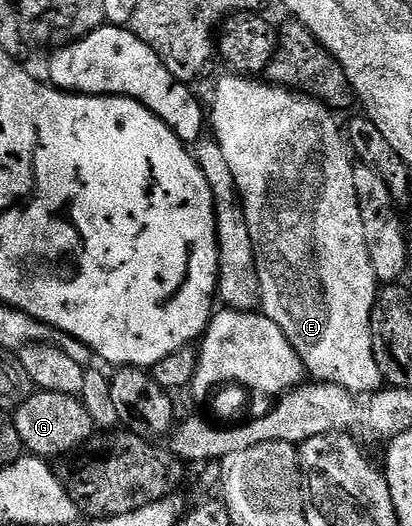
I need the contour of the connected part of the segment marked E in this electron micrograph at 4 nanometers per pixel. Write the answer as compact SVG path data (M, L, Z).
M226 74L226 77L214 88L214 109L211 112L209 109L208 124L209 127L210 124L214 127L213 135L220 149L224 150L225 161L232 170L235 185L238 187L238 193L246 211L248 230L252 230L252 242L256 250L256 271L260 273L261 311L272 322L276 322L280 330L284 330L288 342L292 342L296 354L300 354L304 362L307 373L315 381L335 384L355 394L373 394L384 384L380 366L376 366L376 354L372 350L372 330L370 329L372 306L378 296L380 281L372 270L372 258L368 258L368 242L364 242L364 222L360 218L360 202L356 198L356 185L352 183L352 174L356 164L352 159L347 137L340 124L338 128L338 120L334 116L337 115L322 101L301 90L291 90L277 84L263 82L258 78L247 78L242 74Z

